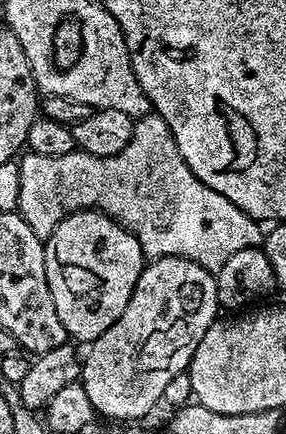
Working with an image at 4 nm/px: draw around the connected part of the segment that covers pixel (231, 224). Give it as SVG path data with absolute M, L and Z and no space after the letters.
M150 114L138 119L133 126L131 142L127 142L127 146L123 146L123 150L119 150L119 154L114 156L92 156L86 152L74 150L71 154L63 154L63 158L43 158L43 154L29 152L20 157L19 163L21 169L19 170L19 202L17 203L17 211L31 226L31 230L35 230L35 234L42 238L47 238L51 235L55 230L55 226L59 226L59 222L63 217L82 210L96 210L105 212L113 220L120 222L137 239L146 261L158 260L164 256L182 256L188 260L199 262L199 266L210 270L221 268L223 262L227 262L227 258L231 258L231 254L235 254L238 250L243 250L244 248L260 245L263 240L263 228L258 221L248 216L243 210L239 210L239 206L235 206L235 202L223 198L223 194L219 194L219 190L211 190L211 186L207 186L202 180L195 178L195 174L187 166L187 162L183 162L183 154L179 154L179 146L175 146L175 138L171 134L167 122L163 122L163 118L156 114Z

